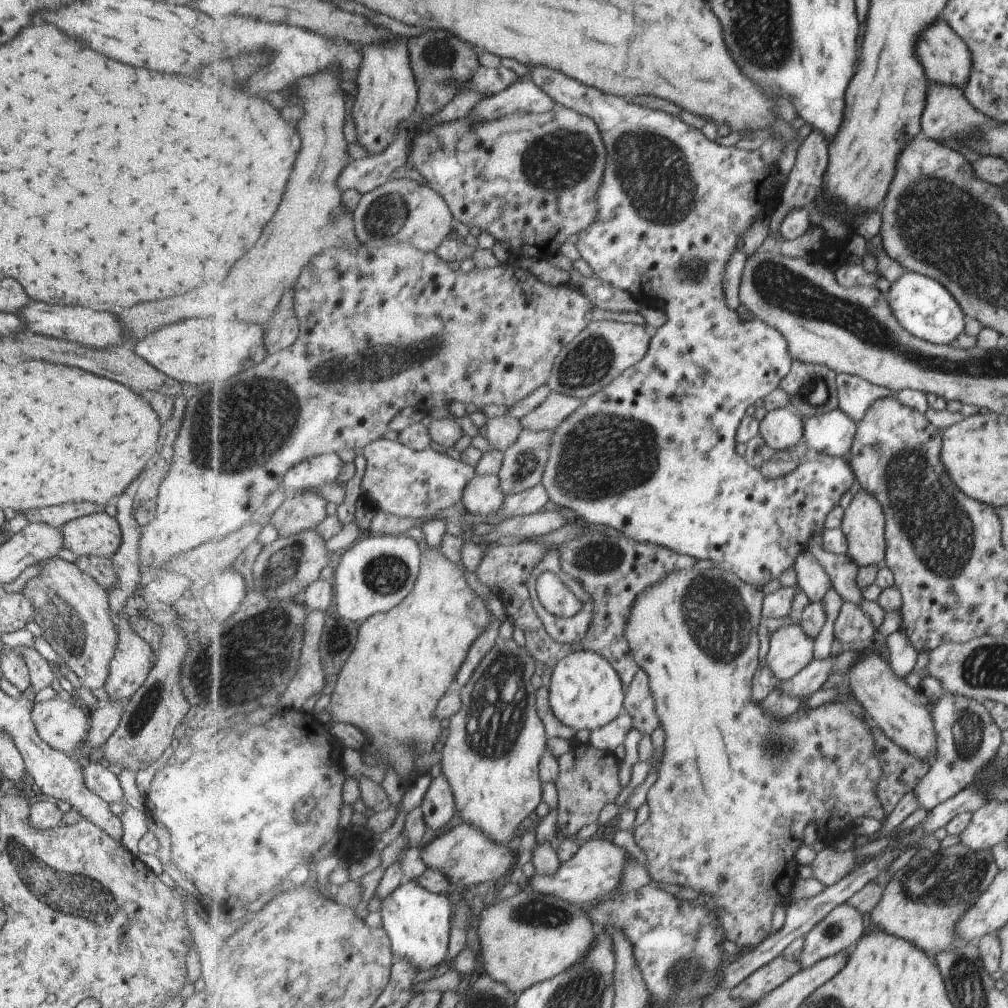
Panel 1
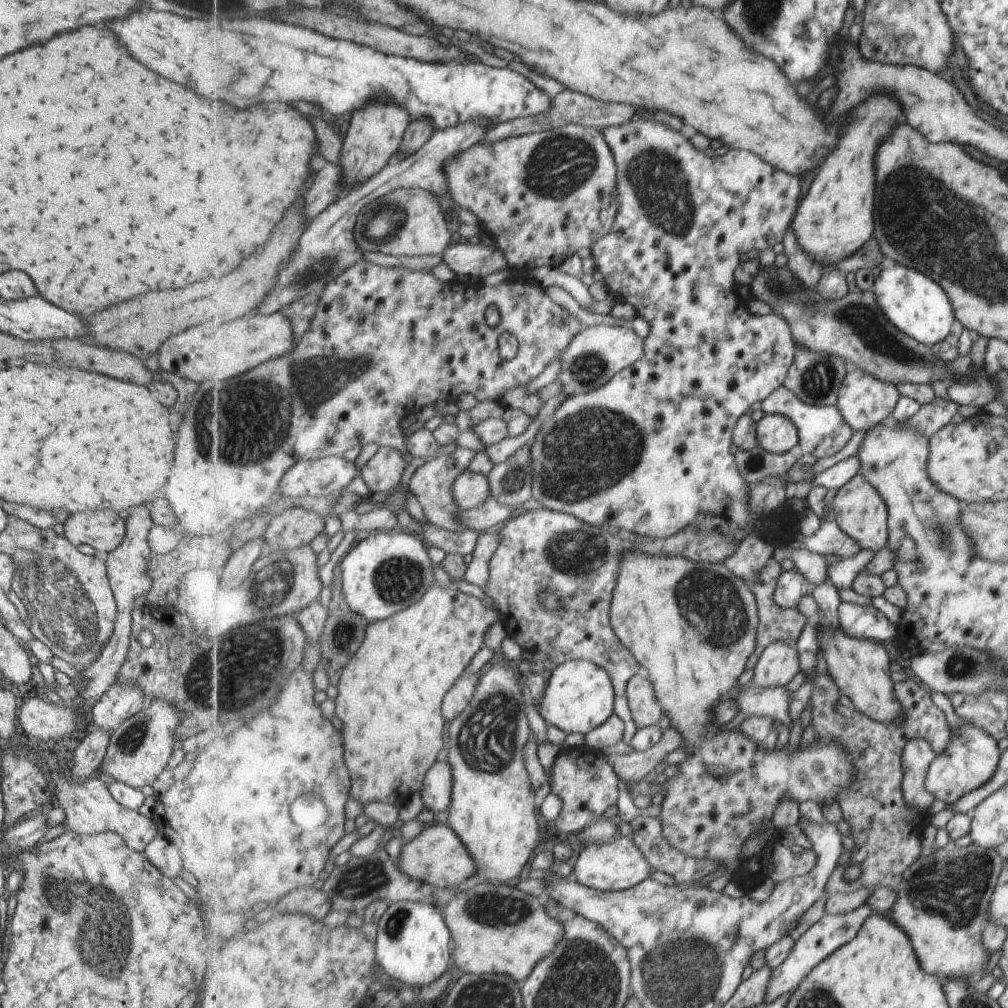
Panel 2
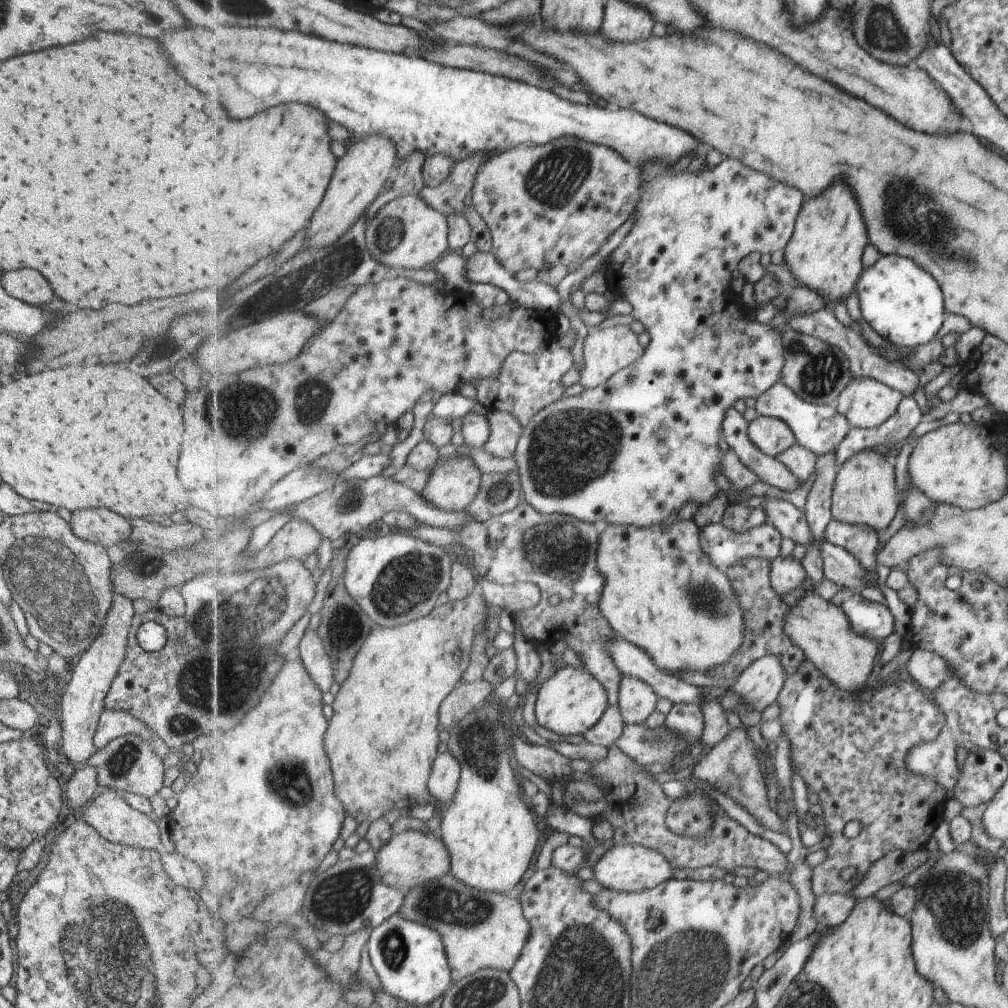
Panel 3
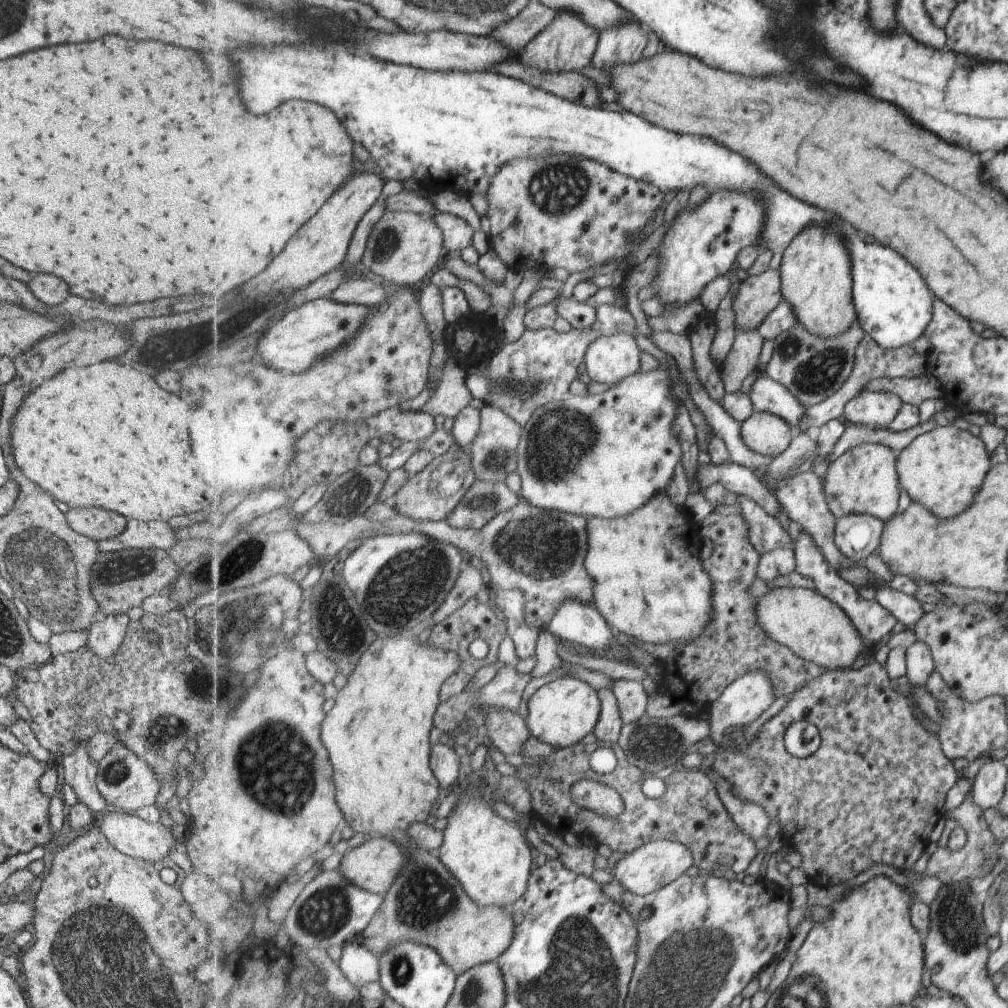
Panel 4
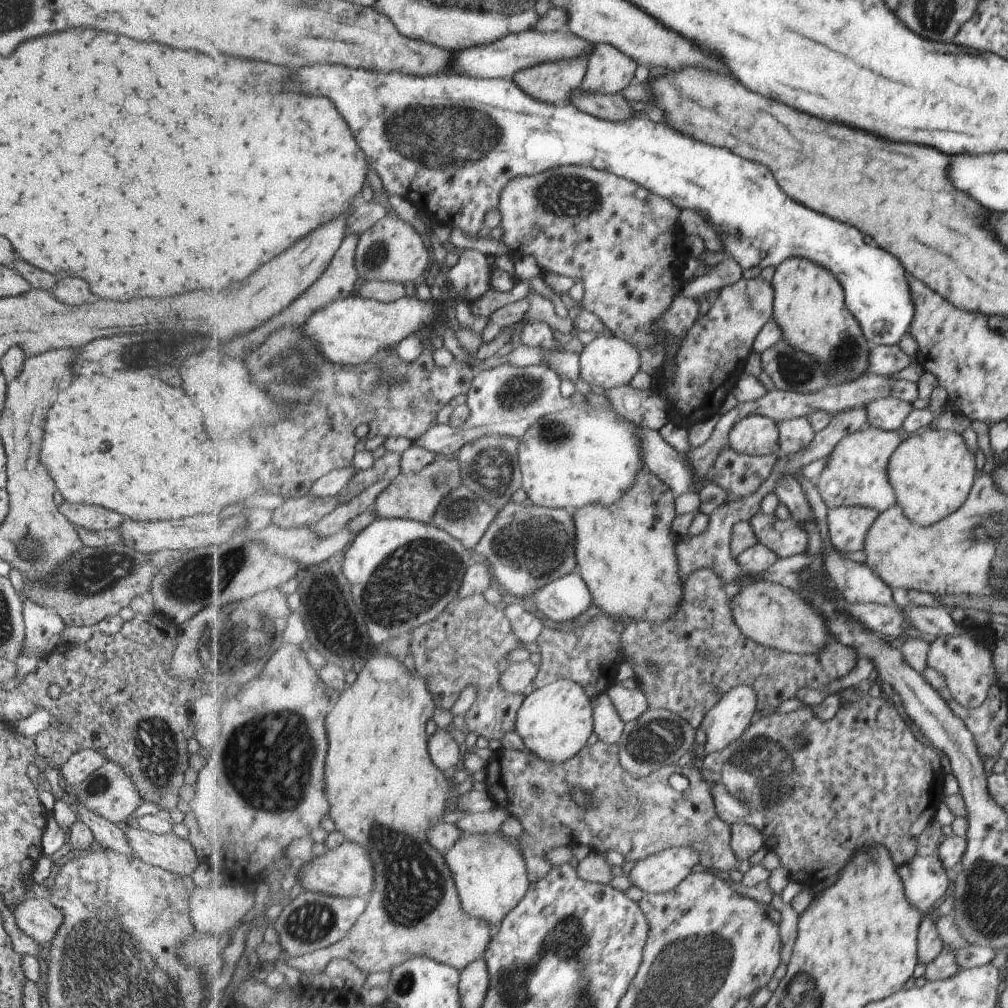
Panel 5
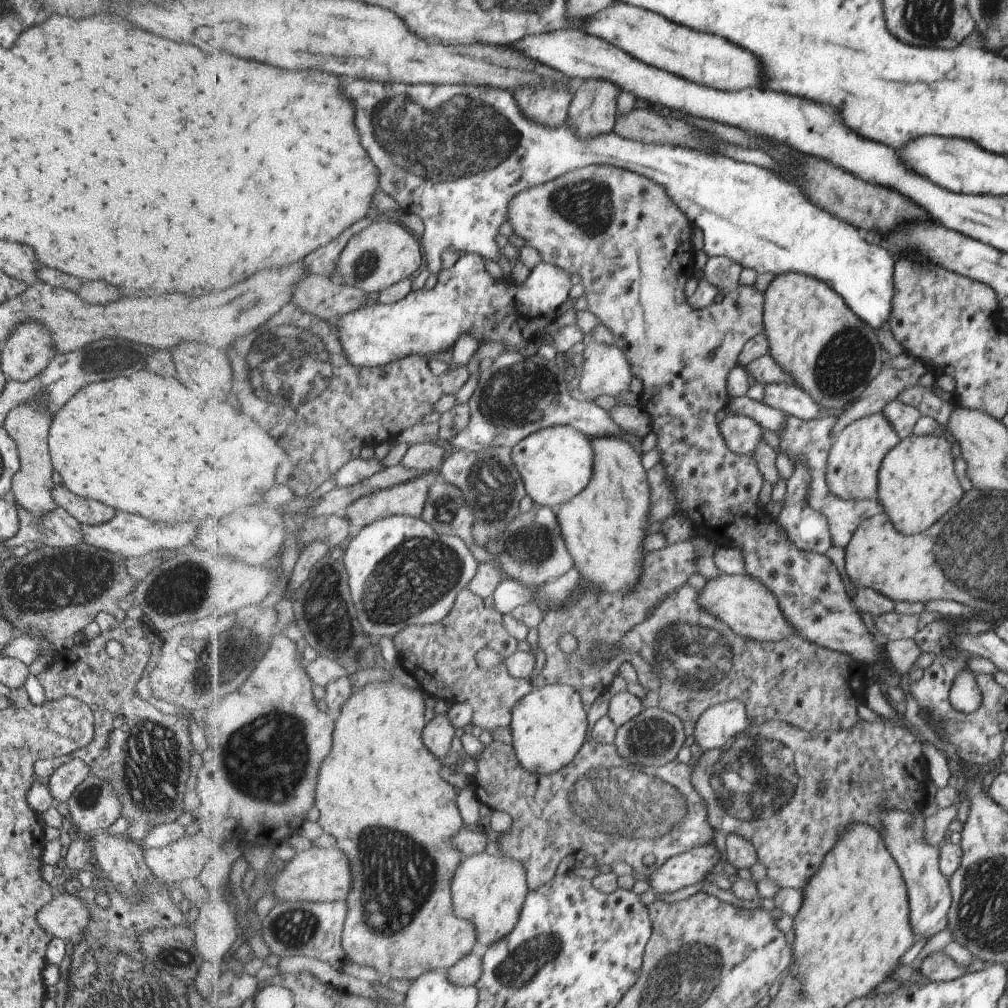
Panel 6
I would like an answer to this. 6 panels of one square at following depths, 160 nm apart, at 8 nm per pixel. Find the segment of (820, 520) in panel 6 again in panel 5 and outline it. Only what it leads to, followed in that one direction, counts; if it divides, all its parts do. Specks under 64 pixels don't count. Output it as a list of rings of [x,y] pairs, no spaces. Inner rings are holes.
[[[807,417],[779,421],[777,426],[780,430],[781,454],[798,453],[809,448],[817,433]],[[757,512],[749,524],[757,536],[758,543],[771,548],[779,556],[807,553],[810,545],[810,534],[802,529],[802,524],[793,514],[785,521],[779,521],[773,514]]]

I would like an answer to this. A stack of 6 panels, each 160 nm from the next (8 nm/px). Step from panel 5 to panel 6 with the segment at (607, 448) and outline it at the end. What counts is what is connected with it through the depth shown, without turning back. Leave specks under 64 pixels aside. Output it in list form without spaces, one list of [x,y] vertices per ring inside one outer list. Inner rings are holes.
[[[563,424],[540,429],[513,447],[513,462],[534,504],[557,511],[587,490],[595,476],[595,438]]]

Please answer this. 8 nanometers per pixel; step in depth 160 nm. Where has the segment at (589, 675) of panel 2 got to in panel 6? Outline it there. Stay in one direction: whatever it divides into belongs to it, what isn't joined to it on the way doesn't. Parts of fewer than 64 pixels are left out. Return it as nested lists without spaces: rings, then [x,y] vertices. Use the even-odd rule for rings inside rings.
[[[565,683],[534,688],[520,698],[512,710],[512,745],[523,768],[548,775],[559,772],[574,761],[586,744],[589,716],[577,689]]]

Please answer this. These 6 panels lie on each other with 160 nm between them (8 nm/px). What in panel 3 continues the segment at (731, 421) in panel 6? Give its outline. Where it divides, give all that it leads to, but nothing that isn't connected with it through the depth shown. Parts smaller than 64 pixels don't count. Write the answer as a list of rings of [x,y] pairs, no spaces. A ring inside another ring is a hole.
[[[760,415],[748,428],[750,439],[769,456],[779,456],[796,442],[791,427],[780,418]]]

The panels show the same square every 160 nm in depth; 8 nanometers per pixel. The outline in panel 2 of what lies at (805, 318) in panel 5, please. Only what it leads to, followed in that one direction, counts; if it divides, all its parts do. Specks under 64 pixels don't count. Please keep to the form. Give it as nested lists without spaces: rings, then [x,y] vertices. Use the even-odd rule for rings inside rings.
[[[875,96],[853,110],[853,120],[845,128],[837,150],[827,158],[819,170],[809,192],[800,202],[792,231],[802,249],[819,265],[842,263],[852,257],[875,234],[875,146],[889,134],[891,124],[899,118],[899,106],[887,96]]]

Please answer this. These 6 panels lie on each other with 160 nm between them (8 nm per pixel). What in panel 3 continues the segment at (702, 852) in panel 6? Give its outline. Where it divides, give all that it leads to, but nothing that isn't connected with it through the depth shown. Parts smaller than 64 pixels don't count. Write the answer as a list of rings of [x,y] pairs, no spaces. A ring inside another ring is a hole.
[[[615,845],[609,849],[593,868],[593,878],[604,888],[638,893],[653,890],[677,874],[677,864],[673,864],[661,851],[643,845]]]

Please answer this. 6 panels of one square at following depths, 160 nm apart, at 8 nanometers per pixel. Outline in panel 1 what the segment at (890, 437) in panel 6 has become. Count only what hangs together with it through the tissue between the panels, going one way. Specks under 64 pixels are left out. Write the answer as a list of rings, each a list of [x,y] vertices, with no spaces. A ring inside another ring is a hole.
[[[865,489],[853,496],[844,511],[841,529],[849,542],[849,556],[861,567],[883,560],[882,505]]]

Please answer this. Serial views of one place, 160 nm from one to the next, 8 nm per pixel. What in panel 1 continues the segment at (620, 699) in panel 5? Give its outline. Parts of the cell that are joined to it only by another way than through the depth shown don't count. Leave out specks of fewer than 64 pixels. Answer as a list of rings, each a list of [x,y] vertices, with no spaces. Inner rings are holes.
[[[641,668],[626,691],[624,712],[631,715],[634,728],[642,735],[651,735],[661,726],[656,711],[649,675]]]

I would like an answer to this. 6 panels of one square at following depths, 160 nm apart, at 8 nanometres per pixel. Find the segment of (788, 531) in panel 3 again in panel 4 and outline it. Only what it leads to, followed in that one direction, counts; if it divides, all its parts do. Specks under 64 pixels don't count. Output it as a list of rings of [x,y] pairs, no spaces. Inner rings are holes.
[[[710,460],[696,464],[696,468],[701,493],[714,484],[723,483],[728,491],[755,501],[773,516],[777,516],[781,508],[784,509],[778,498],[761,482],[761,478],[745,466],[731,461],[715,464]]]

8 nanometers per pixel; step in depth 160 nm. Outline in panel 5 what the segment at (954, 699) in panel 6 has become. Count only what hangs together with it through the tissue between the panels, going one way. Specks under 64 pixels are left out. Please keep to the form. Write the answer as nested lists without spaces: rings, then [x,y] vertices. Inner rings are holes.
[[[963,628],[962,635],[954,637],[936,637],[929,646],[927,667],[939,671],[945,676],[946,687],[954,696],[955,702],[968,709],[976,709],[986,698],[990,686],[999,682],[994,676],[989,657],[990,646],[978,641],[978,632],[972,628]]]

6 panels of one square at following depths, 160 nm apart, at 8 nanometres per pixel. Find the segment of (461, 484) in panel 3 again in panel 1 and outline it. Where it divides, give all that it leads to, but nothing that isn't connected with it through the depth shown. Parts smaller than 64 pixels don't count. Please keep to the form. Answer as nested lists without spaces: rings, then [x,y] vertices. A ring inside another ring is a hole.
[[[475,475],[466,486],[462,502],[471,514],[493,515],[503,506],[506,497],[498,476]]]

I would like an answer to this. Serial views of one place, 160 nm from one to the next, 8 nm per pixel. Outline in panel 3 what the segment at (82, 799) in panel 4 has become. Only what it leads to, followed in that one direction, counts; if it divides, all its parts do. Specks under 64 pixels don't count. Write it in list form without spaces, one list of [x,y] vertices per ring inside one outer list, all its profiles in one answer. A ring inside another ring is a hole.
[[[113,595],[110,609],[106,612],[100,631],[80,654],[77,664],[73,664],[68,669],[67,684],[60,697],[57,717],[62,728],[60,750],[72,765],[89,766],[89,757],[96,751],[92,738],[98,716],[103,709],[103,698],[124,659],[126,638],[133,615],[131,601],[121,595]]]

